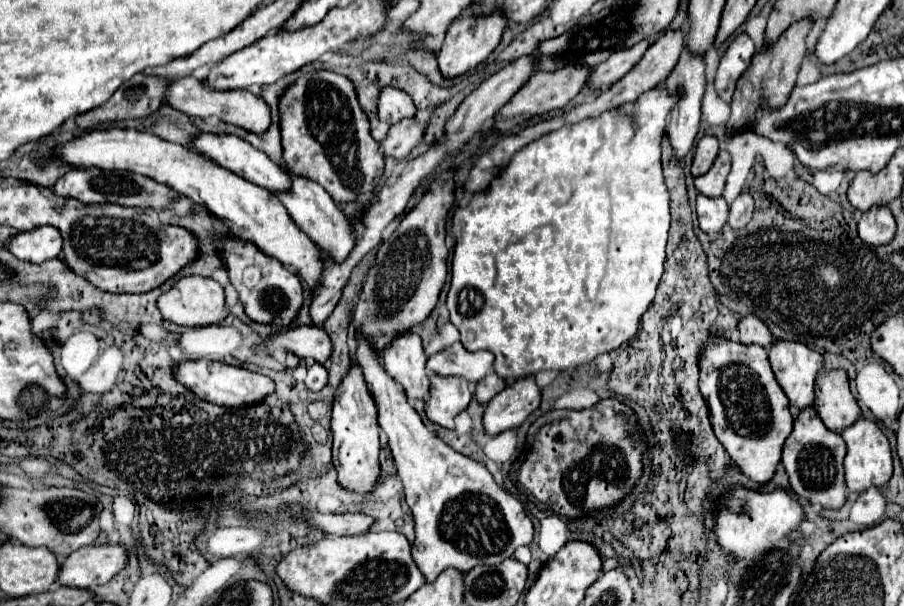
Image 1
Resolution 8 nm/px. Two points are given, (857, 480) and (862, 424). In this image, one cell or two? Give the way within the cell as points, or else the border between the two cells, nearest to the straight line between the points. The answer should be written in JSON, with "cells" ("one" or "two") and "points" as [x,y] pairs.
{"cells":"one","points":[[865,472],[869,431]]}

